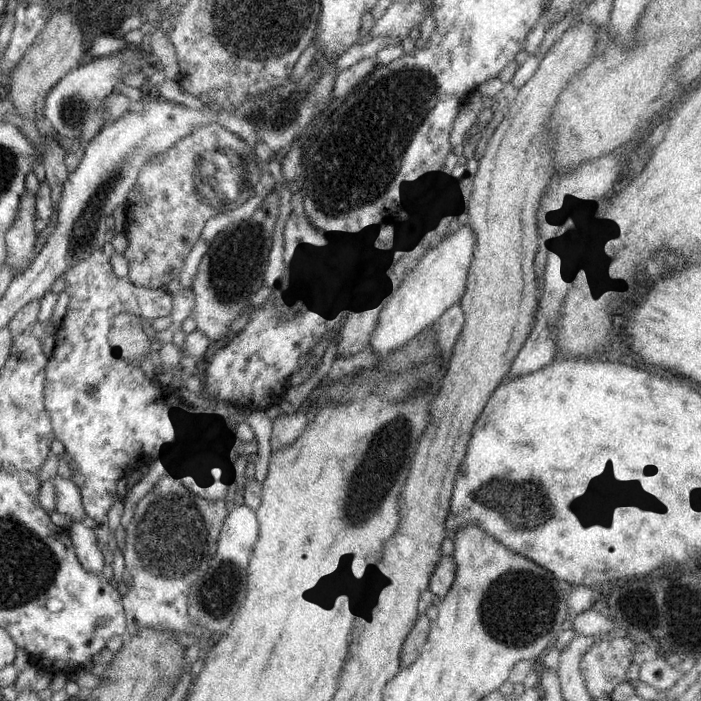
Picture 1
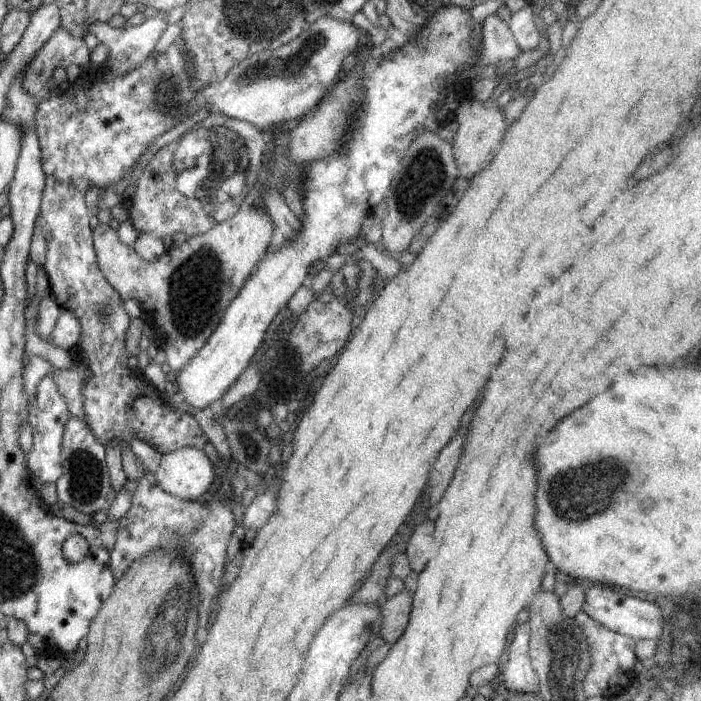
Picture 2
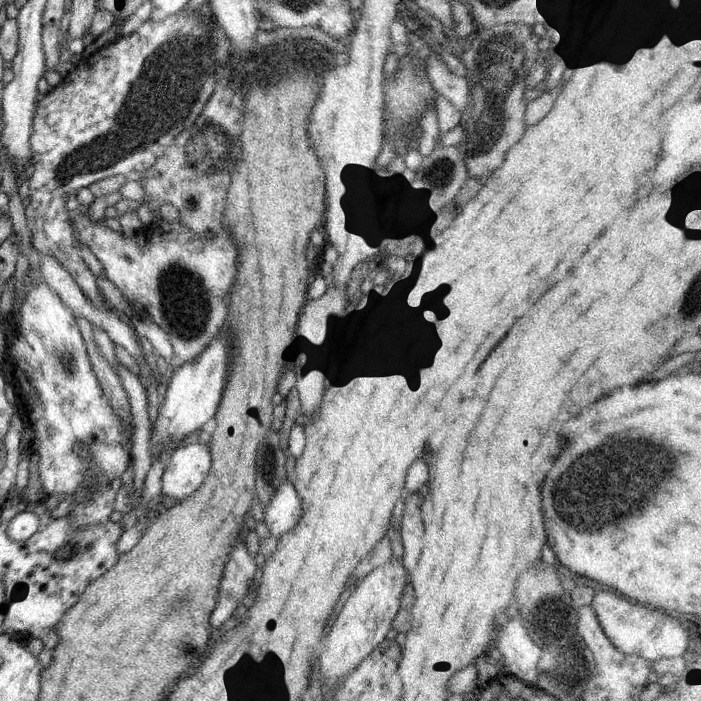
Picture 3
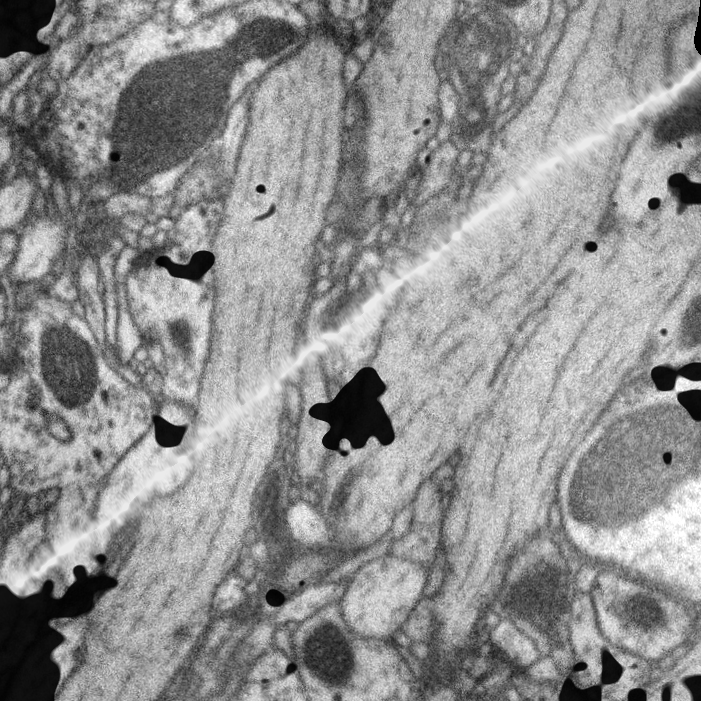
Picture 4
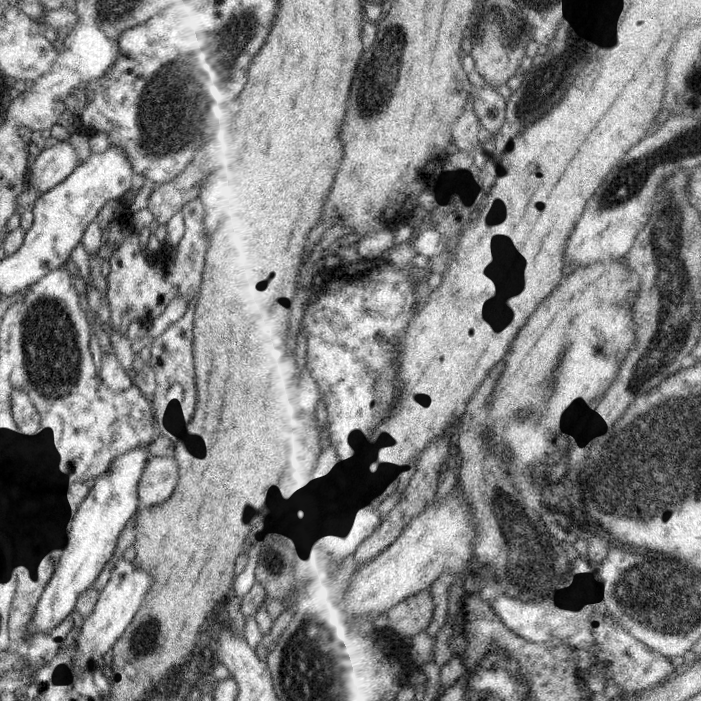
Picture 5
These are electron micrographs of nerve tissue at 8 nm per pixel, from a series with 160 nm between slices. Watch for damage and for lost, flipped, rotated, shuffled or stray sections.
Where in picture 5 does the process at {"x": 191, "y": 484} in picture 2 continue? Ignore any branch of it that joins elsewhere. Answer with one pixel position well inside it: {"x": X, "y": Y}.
{"x": 158, "y": 477}

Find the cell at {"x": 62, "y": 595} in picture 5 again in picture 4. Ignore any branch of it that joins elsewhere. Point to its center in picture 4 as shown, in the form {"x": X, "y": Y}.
{"x": 128, "y": 481}

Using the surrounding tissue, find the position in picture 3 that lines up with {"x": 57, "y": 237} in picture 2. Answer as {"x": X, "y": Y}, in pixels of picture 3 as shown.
{"x": 41, "y": 216}

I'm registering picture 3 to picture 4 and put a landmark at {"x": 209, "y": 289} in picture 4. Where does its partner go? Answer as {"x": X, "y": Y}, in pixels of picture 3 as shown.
{"x": 211, "y": 274}

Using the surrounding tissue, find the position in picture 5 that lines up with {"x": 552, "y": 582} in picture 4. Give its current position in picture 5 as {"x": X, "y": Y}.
{"x": 555, "y": 570}

